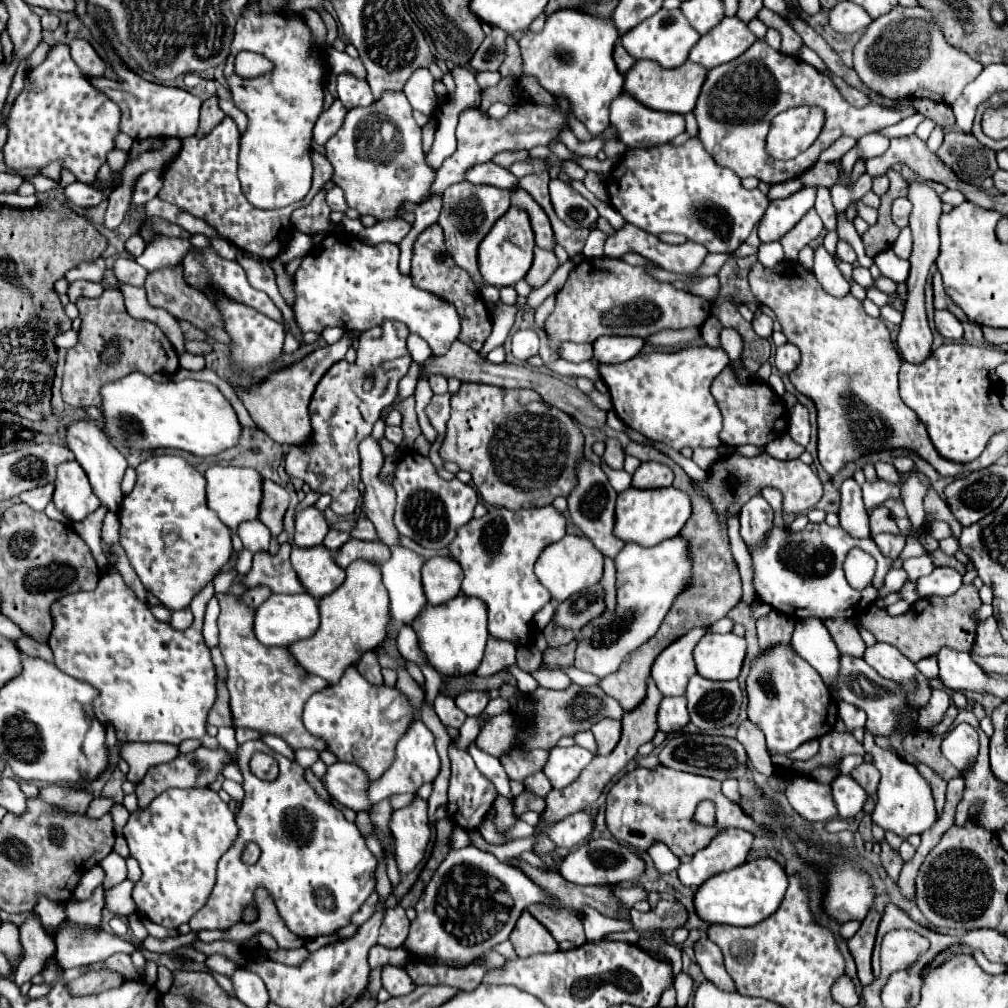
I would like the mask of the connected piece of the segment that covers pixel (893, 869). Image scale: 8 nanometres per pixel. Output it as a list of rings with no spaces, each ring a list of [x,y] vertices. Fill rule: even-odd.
[[[887,843],[881,845],[881,865],[885,867],[885,871],[887,871],[887,875],[891,877],[891,881],[897,883],[899,871],[901,871],[901,867],[903,867],[903,859],[897,857]]]

